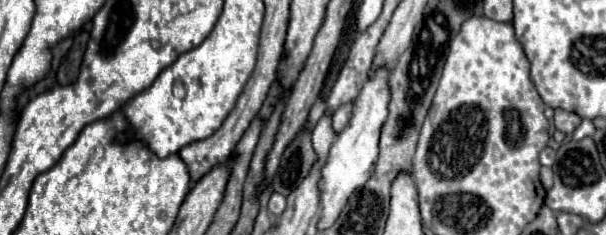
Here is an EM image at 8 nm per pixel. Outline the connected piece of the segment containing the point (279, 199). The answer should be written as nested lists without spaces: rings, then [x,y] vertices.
[[[273,192],[271,194],[271,198],[269,198],[269,212],[271,214],[275,214],[275,216],[279,216],[279,214],[283,214],[283,210],[285,210],[285,196],[281,196],[279,192]]]

